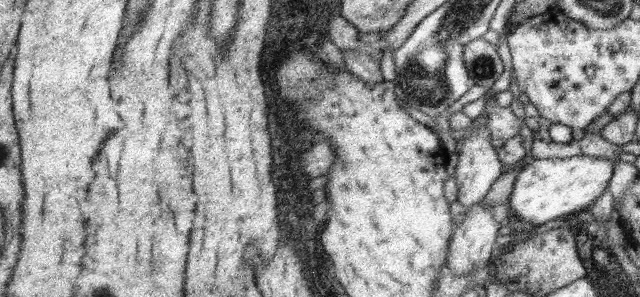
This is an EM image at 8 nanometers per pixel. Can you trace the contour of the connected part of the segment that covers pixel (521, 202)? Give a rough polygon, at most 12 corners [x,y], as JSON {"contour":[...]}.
{"contour":[[589,155],[532,159],[510,210],[532,225],[588,210],[613,164]]}

